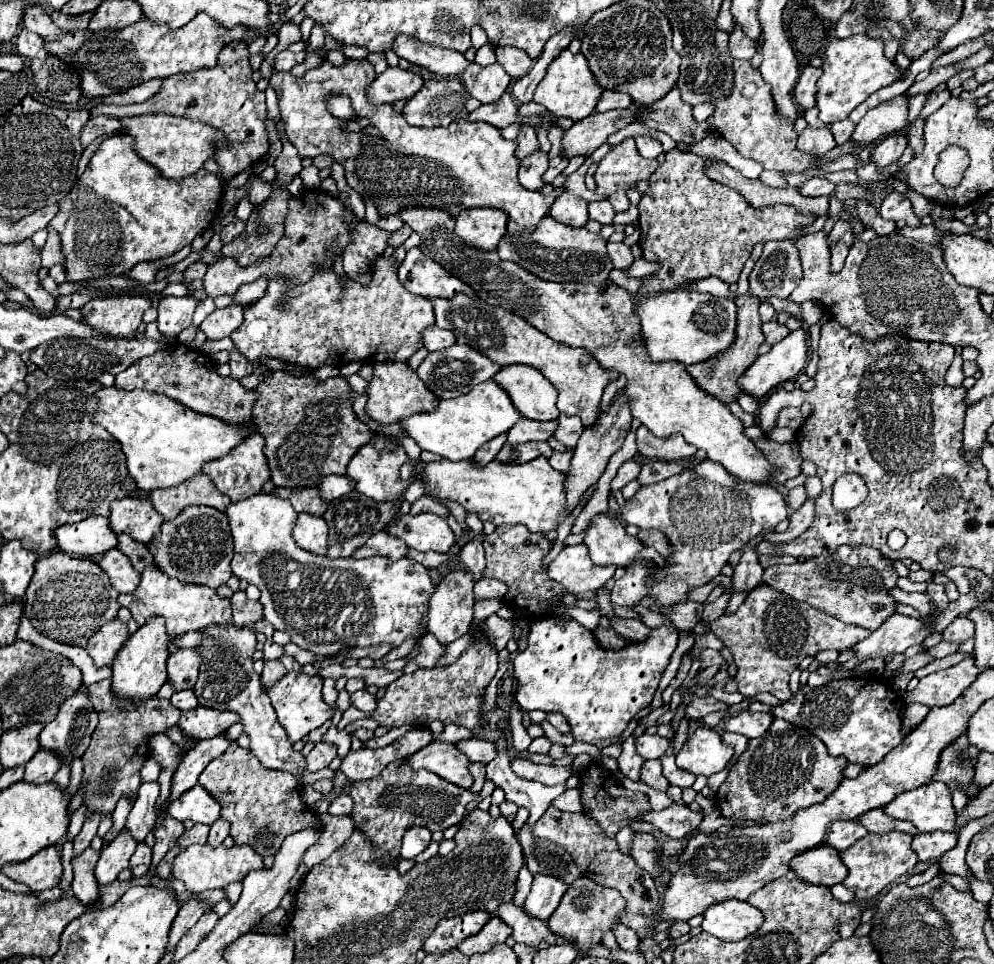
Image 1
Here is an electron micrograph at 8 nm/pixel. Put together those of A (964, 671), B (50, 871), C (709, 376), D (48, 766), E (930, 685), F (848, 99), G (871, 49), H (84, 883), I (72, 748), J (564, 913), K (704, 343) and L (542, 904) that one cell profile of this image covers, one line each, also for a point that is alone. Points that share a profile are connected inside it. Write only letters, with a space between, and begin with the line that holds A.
A E
B
C
D
F G
H
I
J
K
L

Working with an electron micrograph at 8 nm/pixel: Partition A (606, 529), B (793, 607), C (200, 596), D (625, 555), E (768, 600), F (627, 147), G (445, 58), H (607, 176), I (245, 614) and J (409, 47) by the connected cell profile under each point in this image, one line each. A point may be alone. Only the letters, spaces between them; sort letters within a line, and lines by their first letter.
A D
B E
C
F H
G J
I

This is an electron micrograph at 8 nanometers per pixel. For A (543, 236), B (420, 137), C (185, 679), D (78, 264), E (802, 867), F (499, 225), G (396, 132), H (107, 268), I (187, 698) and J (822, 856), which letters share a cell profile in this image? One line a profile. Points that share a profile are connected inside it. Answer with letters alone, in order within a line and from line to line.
A
B G
C
D H
E J
F
I

